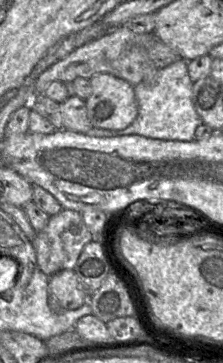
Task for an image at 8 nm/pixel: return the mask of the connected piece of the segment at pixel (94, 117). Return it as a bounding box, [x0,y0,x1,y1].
[85,73,138,130]

